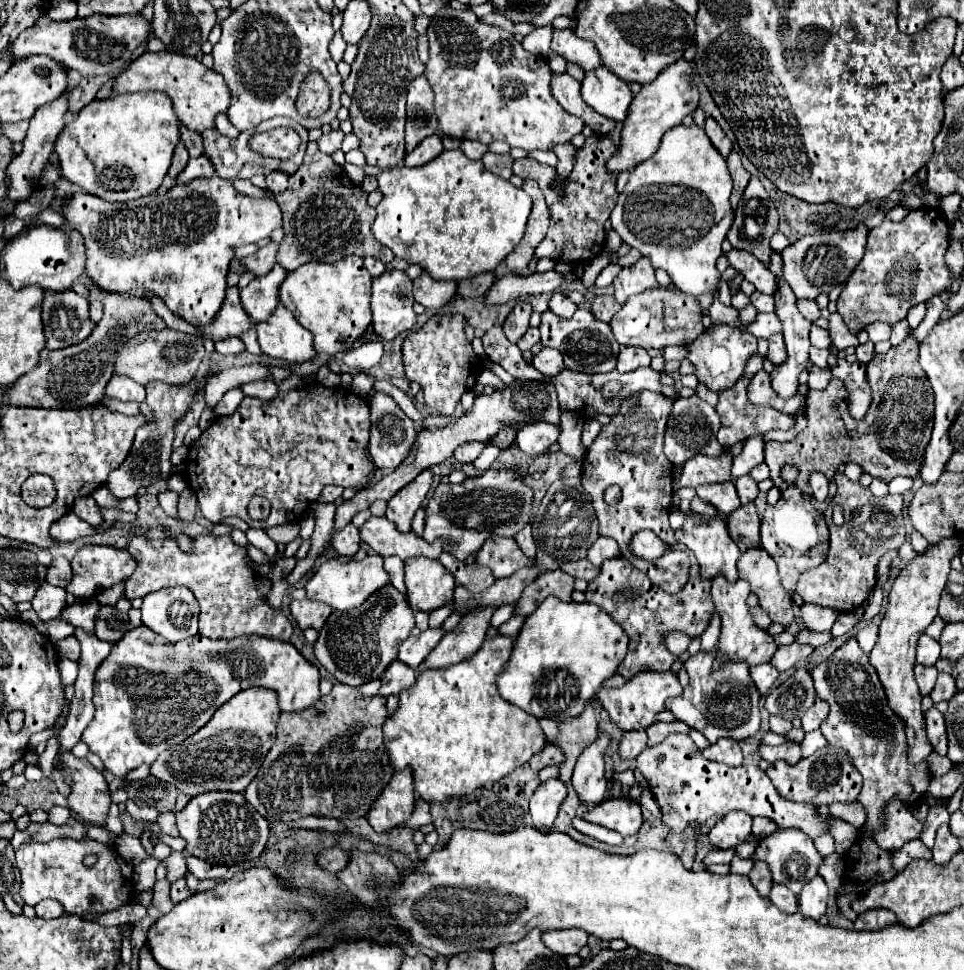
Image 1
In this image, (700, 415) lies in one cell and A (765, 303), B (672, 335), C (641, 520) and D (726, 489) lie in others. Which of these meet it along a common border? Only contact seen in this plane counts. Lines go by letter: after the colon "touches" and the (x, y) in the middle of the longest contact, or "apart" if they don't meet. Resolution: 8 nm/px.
A: apart
B: apart
C: touches (664, 437)
D: apart

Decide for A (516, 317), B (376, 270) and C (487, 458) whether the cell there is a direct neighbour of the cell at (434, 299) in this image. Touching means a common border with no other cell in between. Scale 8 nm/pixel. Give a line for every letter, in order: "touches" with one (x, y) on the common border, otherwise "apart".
A: apart
B: apart
C: apart

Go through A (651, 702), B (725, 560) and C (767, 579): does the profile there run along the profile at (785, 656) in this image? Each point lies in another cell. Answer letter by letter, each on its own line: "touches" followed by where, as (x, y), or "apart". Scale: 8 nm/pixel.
A: apart
B: apart
C: apart

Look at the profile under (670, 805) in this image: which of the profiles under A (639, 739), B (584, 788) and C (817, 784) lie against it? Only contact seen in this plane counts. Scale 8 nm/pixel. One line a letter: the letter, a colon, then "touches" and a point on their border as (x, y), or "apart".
A: touches (639, 753)
B: apart
C: touches (786, 798)

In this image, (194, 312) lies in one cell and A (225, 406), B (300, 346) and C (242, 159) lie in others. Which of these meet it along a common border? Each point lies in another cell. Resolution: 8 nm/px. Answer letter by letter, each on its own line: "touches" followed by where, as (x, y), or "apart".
A: apart
B: apart
C: touches (221, 177)

